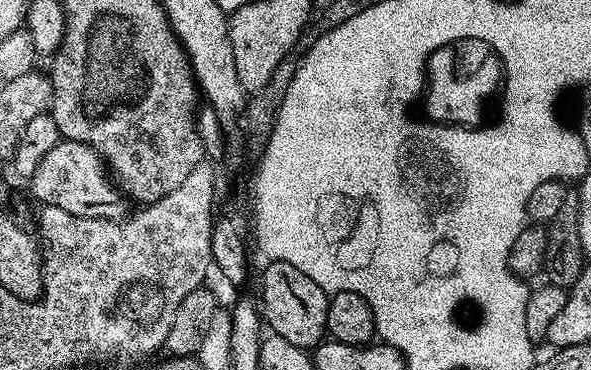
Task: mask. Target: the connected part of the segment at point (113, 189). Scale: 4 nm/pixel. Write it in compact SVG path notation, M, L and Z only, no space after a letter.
M62 138L58 144L51 146L47 158L39 162L39 170L35 170L31 184L34 198L41 200L42 205L59 206L59 210L67 210L67 214L83 218L119 220L127 212L126 197L115 183L101 155L78 140Z

